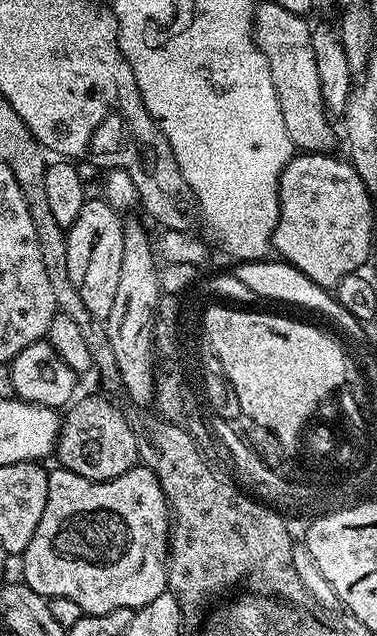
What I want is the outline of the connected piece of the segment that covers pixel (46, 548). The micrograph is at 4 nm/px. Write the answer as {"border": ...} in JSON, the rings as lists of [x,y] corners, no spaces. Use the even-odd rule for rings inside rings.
{"border":[[[134,466],[126,473],[101,483],[78,477],[78,473],[73,471],[55,470],[48,471],[46,509],[22,556],[23,582],[34,589],[34,593],[48,599],[66,597],[74,601],[85,615],[101,615],[127,607],[135,609],[167,591],[170,508],[151,466]]]}

